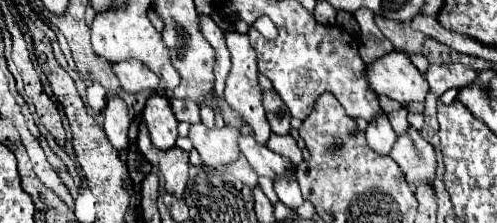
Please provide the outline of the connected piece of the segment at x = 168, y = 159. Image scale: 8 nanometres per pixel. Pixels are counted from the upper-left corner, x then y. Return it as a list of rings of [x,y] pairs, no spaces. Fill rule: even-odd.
[[[145,124],[139,126],[139,150],[143,156],[157,166],[165,176],[165,190],[167,194],[175,194],[175,198],[181,198],[187,186],[187,170],[189,170],[189,154],[181,148],[171,150],[157,150],[151,140]]]

